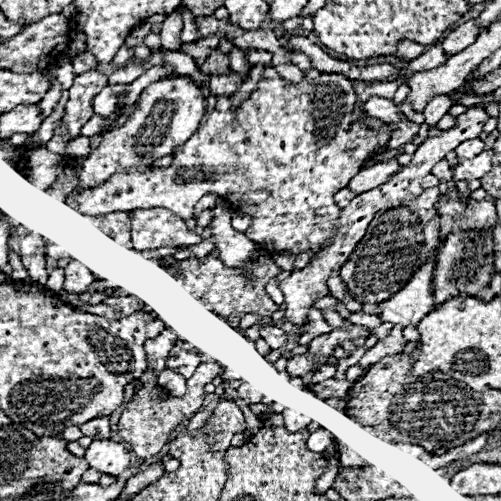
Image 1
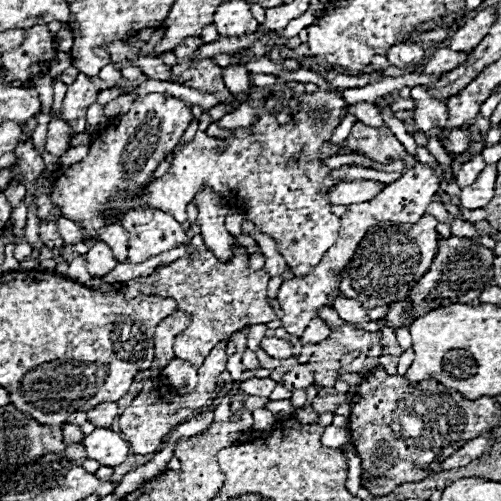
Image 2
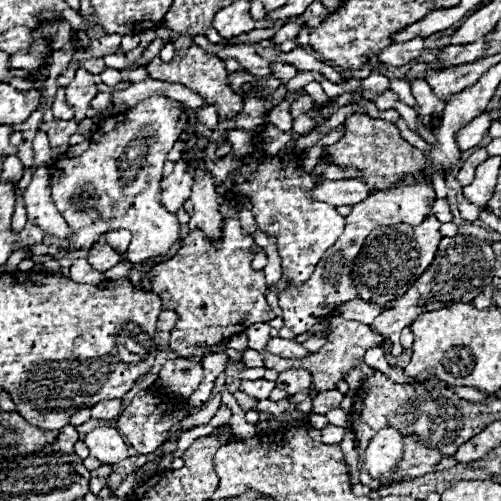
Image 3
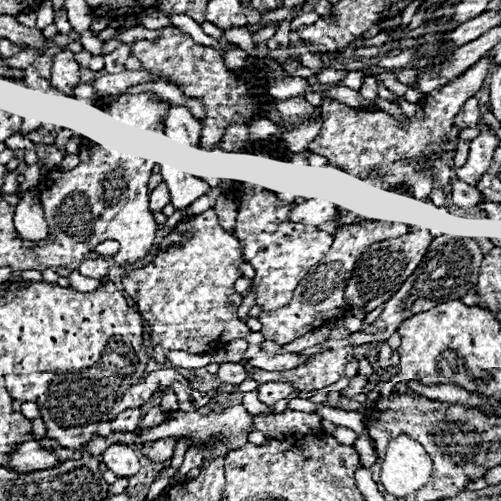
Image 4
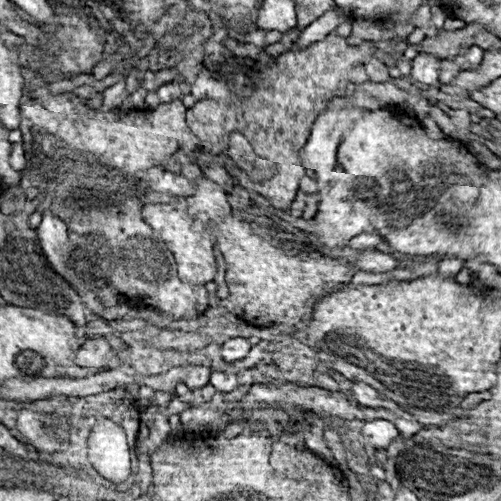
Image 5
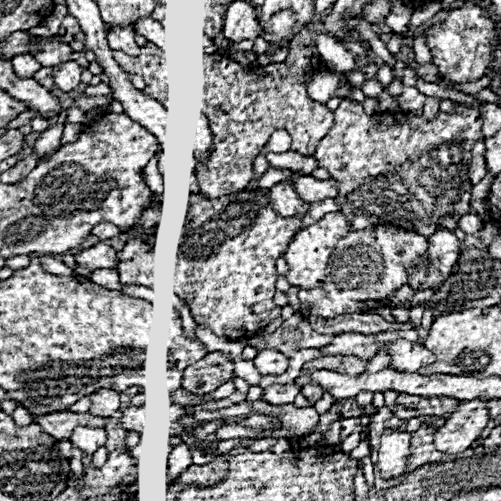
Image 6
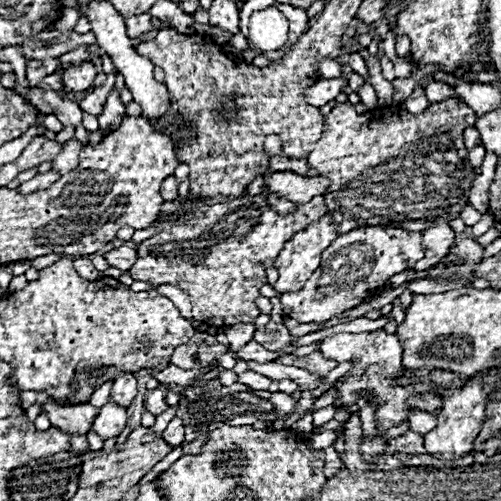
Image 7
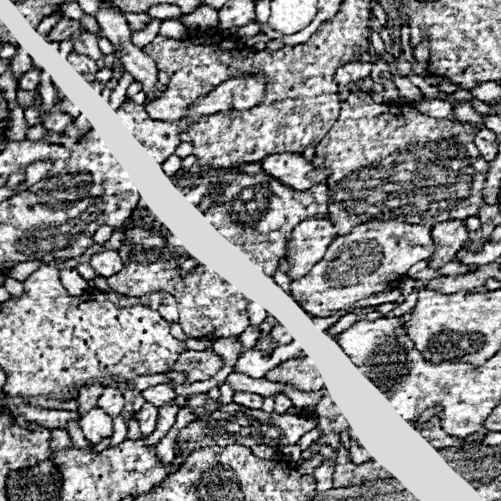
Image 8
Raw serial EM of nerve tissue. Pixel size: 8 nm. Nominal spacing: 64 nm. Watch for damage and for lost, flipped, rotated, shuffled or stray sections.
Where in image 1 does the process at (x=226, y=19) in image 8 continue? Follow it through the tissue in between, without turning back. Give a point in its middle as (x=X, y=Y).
(x=246, y=6)

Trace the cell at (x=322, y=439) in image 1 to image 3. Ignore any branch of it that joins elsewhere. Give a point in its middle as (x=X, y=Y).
(x=331, y=435)

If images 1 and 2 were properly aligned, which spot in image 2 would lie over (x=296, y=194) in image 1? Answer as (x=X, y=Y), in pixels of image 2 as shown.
(x=284, y=194)

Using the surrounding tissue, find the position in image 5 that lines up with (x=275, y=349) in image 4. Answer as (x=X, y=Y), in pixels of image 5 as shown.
(x=193, y=325)

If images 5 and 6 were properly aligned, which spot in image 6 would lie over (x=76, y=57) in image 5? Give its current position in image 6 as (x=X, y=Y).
(x=458, y=59)

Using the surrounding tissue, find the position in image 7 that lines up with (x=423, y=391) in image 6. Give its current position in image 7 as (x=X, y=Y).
(x=407, y=387)

